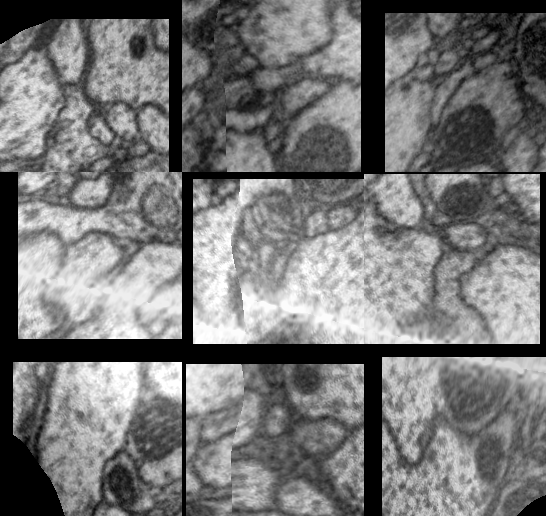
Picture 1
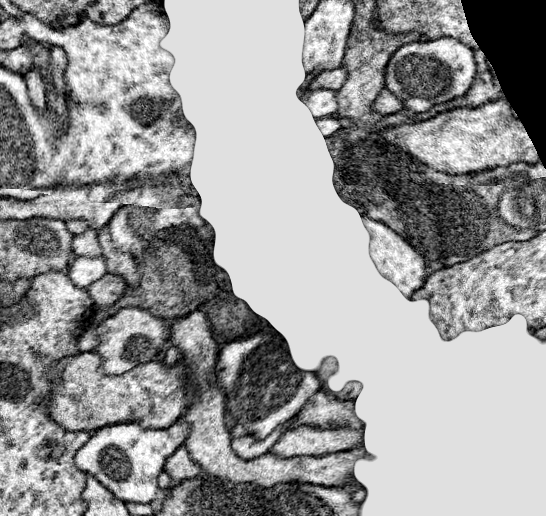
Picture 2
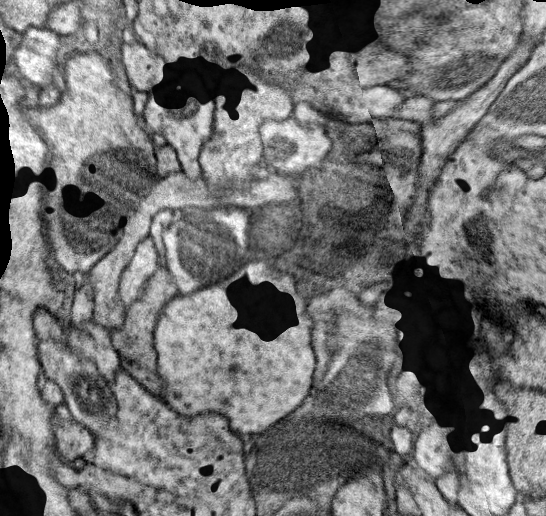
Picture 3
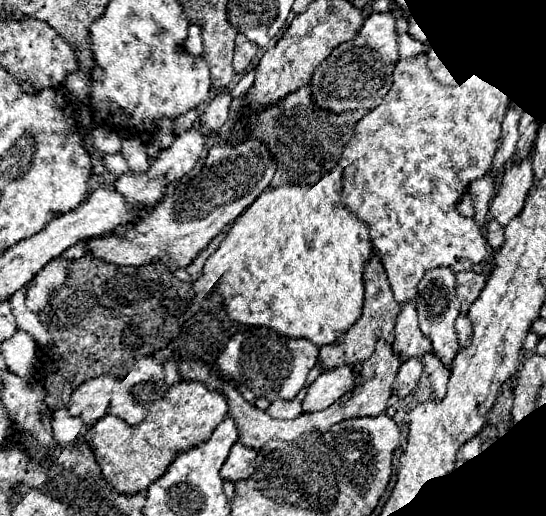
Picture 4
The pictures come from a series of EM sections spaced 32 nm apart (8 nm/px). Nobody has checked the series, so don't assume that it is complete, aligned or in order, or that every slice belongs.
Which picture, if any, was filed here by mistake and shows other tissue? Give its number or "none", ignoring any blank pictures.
1

